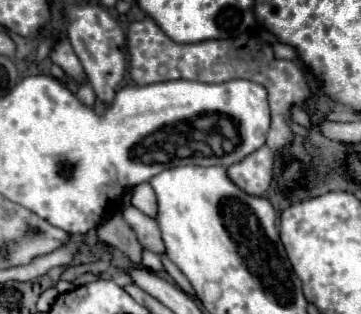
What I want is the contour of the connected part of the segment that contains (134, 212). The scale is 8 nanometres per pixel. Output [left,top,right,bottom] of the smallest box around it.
[124,207,164,255]

